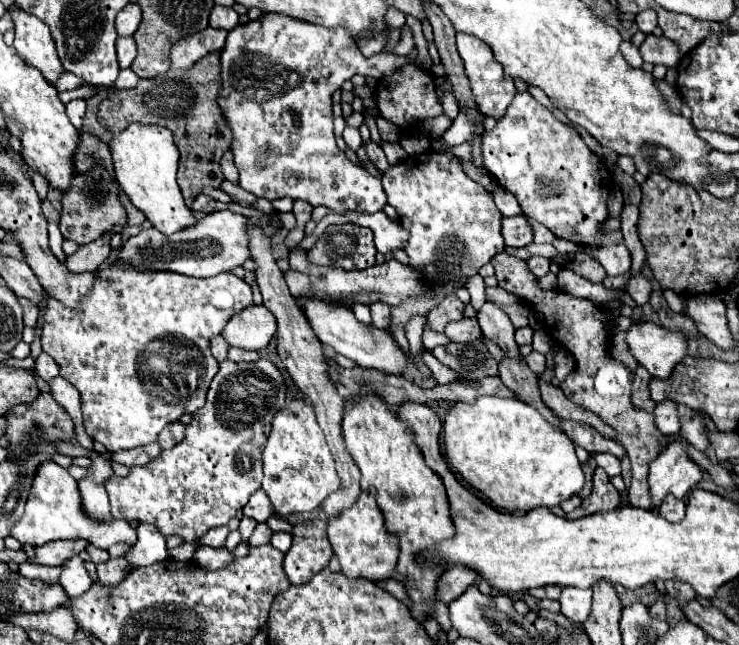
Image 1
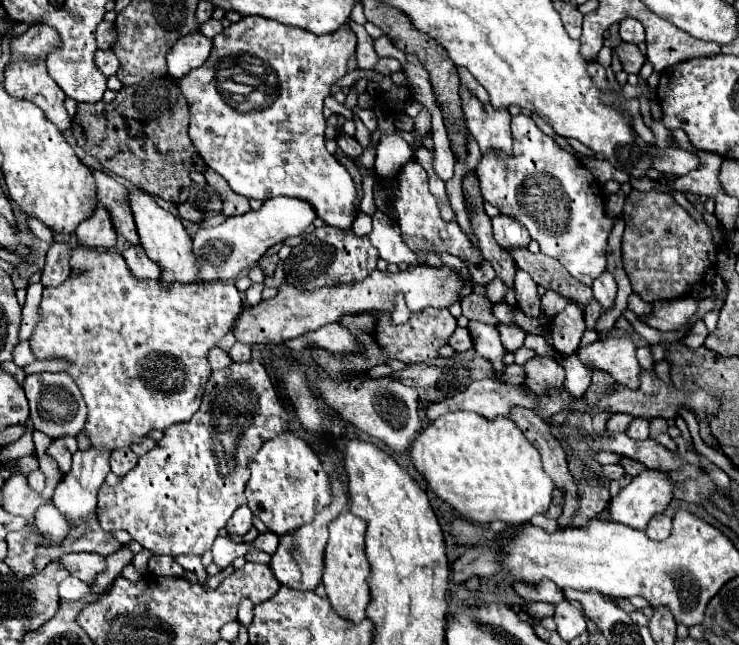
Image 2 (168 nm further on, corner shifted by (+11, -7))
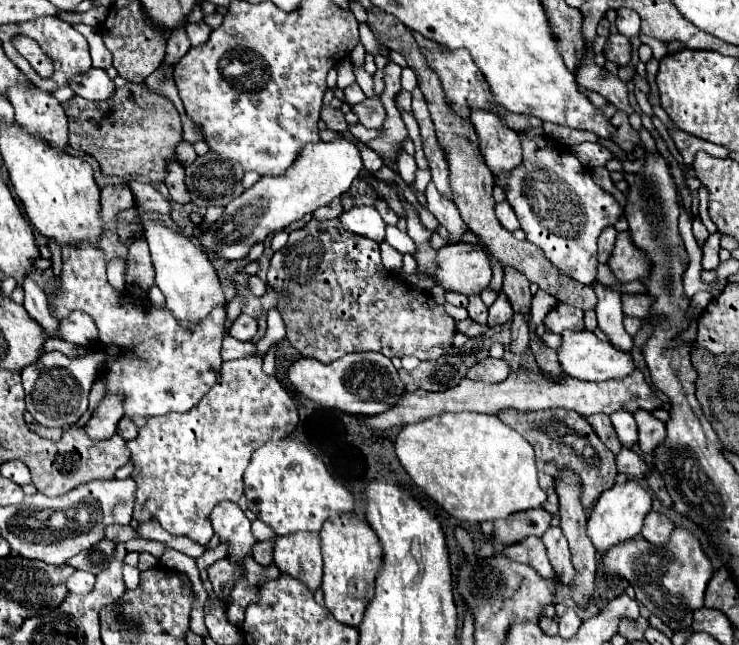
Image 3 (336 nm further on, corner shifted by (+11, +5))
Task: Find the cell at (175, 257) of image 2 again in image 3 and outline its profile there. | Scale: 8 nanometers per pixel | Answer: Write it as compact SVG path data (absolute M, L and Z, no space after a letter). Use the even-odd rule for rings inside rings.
M150 220L144 224L144 238L150 246L156 268L156 286L166 296L166 306L180 326L202 322L214 308L226 306L226 298L208 256L198 250L186 236L168 230L164 224Z

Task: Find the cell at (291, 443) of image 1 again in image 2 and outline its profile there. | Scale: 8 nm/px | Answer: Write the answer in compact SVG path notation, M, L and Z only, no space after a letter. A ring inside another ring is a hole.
M288 430L262 444L250 462L250 472L252 476L246 484L248 506L278 536L308 524L316 512L330 504L330 484L318 456L302 438Z

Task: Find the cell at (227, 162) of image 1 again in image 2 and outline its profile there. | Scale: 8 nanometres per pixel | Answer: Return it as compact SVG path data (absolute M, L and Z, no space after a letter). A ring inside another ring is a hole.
M206 168L204 178L206 178L206 180L208 180L208 184L212 184L212 188L216 188L216 192L220 194L222 204L224 204L222 212L224 212L226 216L244 214L246 210L250 210L248 200L244 200L244 196L236 196L236 194L226 186L226 182L224 182L216 172L212 172L212 168Z

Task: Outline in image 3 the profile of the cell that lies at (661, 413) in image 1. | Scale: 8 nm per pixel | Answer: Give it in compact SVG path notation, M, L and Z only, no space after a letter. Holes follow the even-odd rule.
M614 412L610 416L612 426L616 430L616 436L622 444L622 448L632 448L636 444L636 422L632 420L630 412Z

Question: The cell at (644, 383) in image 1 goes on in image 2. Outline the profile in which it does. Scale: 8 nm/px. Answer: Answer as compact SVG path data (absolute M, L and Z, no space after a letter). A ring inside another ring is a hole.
M612 414L610 420L608 420L608 424L606 424L606 430L612 432L612 434L618 434L618 432L626 430L632 420L634 420L634 418L628 416L628 414Z

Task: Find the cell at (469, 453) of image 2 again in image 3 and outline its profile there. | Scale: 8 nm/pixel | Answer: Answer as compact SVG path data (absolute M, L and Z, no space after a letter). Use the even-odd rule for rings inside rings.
M442 412L442 414L436 414L436 416L430 416L430 418L424 418L416 424L406 424L400 434L396 436L396 456L400 460L400 464L404 466L404 470L408 472L408 476L412 478L412 482L430 498L434 500L438 506L442 506L450 516L454 516L456 520L464 520L464 522L494 522L494 520L500 520L504 516L510 516L514 512L522 512L522 510L530 510L530 508L540 508L546 500L546 494L544 490L538 486L538 470L536 470L536 458L534 458L534 450L532 446L512 428L508 428L506 424L500 422L500 418L496 414L488 416L488 414L478 414L478 412Z

